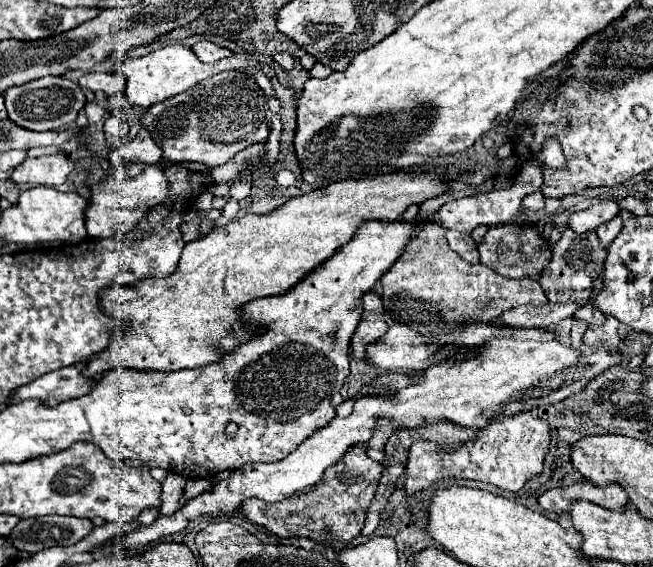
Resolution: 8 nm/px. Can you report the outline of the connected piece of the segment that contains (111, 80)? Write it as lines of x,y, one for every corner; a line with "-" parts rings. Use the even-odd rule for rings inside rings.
118,71
114,73
86,73
80,77
80,87
82,89
90,89
94,93
104,93
106,97
116,97
118,93
122,93
126,89
124,83
124,75
120,75

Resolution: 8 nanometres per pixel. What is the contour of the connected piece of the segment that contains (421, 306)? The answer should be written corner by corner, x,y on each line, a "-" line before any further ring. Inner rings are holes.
426,223
426,227
418,233
418,237
406,247
406,251
398,257
398,261
390,267
388,273
382,275
382,287
384,287
384,307
386,313
396,319
398,323
410,327
410,329
420,329
422,333
440,333
442,329
452,329
452,325
458,321
492,321
506,309
514,309
520,305
544,305
546,293
540,287
538,281
534,279
508,279
498,273
494,273
486,265
470,265
466,263
458,253
454,253
448,243
446,243
446,229
438,223

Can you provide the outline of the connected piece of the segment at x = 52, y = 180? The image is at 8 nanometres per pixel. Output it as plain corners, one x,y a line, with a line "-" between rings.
56,151
36,159
26,159
14,169
12,179
16,183
36,183
36,185
62,185
68,173
74,169
74,161
68,151

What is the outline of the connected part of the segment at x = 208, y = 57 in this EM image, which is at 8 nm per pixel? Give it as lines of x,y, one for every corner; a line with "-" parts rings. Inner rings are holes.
200,41
192,47
192,51
198,55
200,61
204,63
214,63
218,59
224,59
224,57
230,57
232,51
226,49
226,47
220,47
220,45
214,45
210,41

